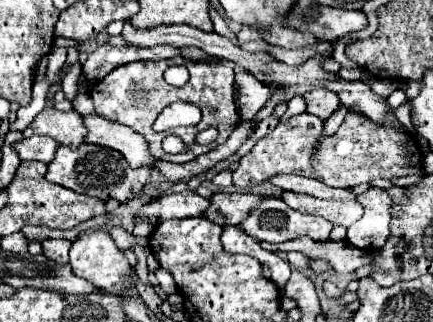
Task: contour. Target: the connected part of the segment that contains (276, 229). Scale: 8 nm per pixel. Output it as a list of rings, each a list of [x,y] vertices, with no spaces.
[[[267,198],[243,222],[243,228],[255,240],[287,242],[299,236],[309,236],[315,242],[327,242],[331,226],[323,218],[309,216],[289,208],[281,198]]]

